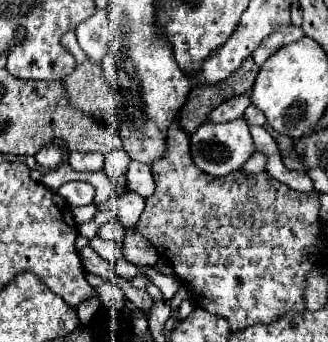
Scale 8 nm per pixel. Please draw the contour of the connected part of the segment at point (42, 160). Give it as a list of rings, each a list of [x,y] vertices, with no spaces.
[[[45,145],[45,147],[41,147],[41,149],[35,153],[37,163],[46,170],[58,167],[61,164],[62,158],[62,149],[60,147],[55,147],[55,145]]]

